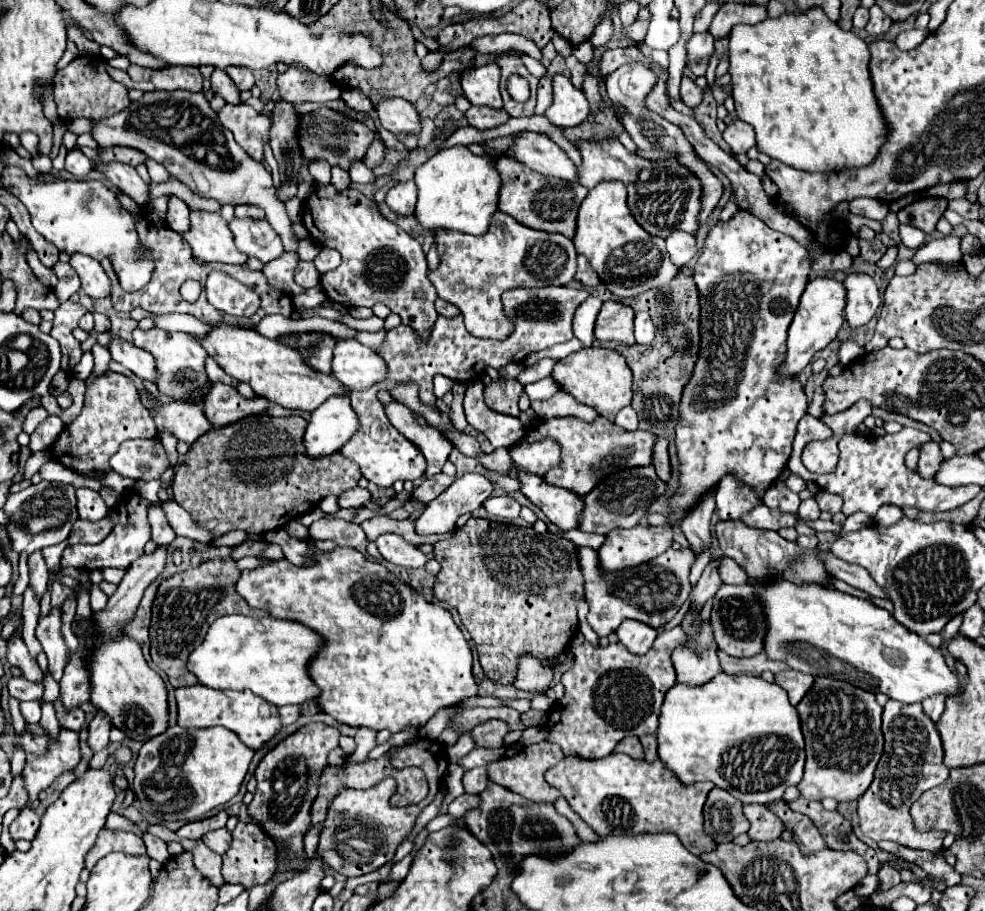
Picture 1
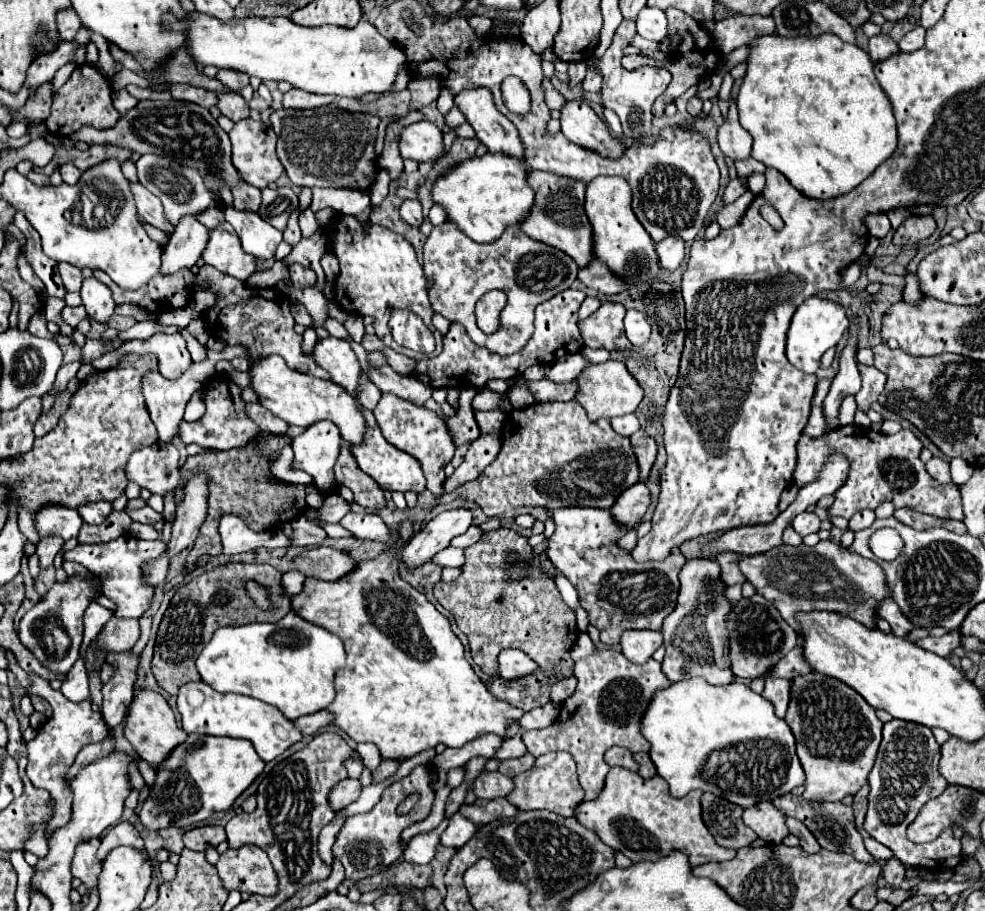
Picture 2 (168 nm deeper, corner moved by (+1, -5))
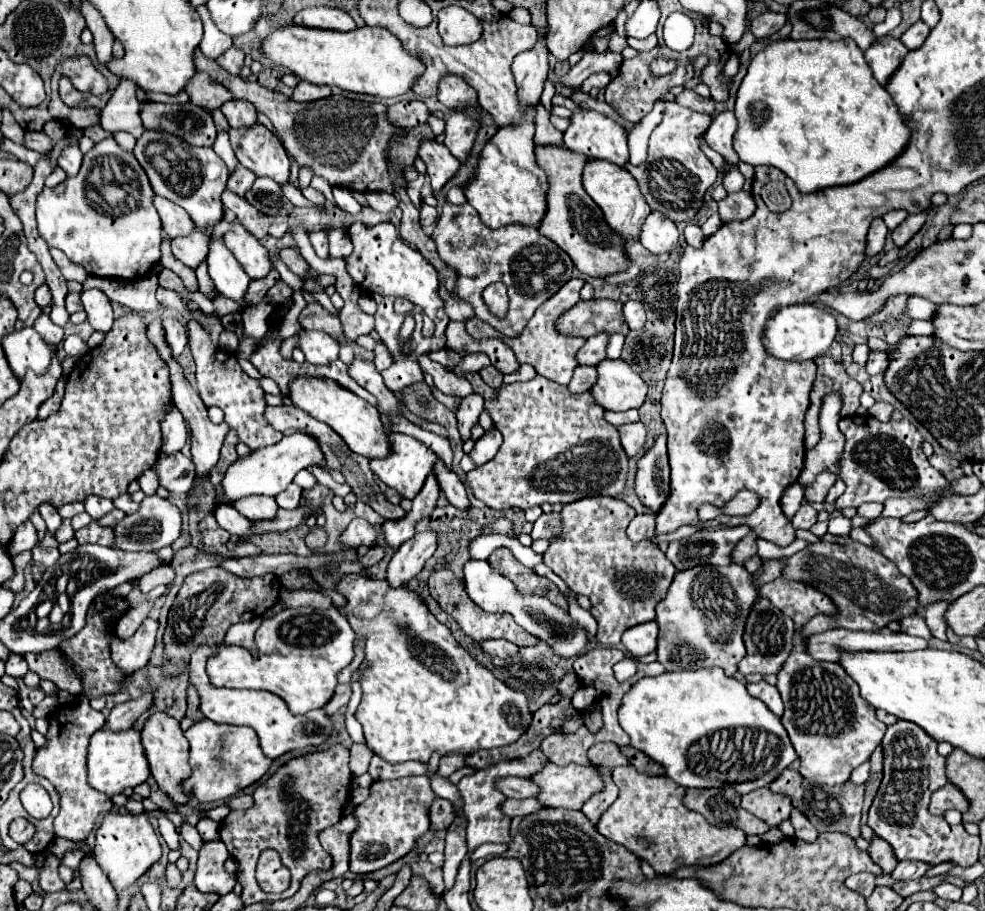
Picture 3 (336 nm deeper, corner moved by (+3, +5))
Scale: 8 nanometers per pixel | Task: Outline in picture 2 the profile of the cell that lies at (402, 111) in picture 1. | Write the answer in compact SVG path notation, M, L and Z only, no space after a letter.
M428 120L404 126L400 134L400 154L416 162L440 158L444 154L442 132Z

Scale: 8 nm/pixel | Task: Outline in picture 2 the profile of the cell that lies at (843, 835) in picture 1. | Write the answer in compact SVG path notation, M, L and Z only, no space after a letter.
M786 794L786 796L780 796L780 798L774 798L772 804L782 810L786 816L794 816L798 818L800 822L804 822L808 826L808 830L816 836L818 844L826 850L832 850L832 852L846 852L850 856L854 856L856 860L860 862L866 862L866 864L876 864L874 856L864 848L864 842L862 842L862 836L858 834L856 826L854 826L854 814L852 814L852 808L850 806L844 806L842 802L808 802L804 798L796 798L792 794Z

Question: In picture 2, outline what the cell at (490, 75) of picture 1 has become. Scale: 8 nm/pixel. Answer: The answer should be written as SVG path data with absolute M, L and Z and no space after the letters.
M472 88L460 92L454 102L466 116L468 124L474 128L476 138L488 148L488 152L506 152L506 156L516 156L528 168L518 130L506 116L496 110L488 88Z

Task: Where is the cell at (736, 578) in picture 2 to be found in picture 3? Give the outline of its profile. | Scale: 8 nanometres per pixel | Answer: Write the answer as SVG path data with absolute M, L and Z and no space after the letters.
M756 532L746 534L746 536L738 542L738 546L736 546L736 550L734 550L734 562L744 564L748 558L752 558L752 556L756 554L756 540L758 540L758 534L756 534Z

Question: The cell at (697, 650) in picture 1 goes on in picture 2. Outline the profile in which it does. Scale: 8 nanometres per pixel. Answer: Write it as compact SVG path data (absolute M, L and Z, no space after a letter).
M702 556L690 558L680 572L678 606L662 626L666 644L662 672L670 682L700 676L710 684L730 684L734 678L728 660L728 630L724 626L724 616L732 604L724 598L724 584L718 578L718 562Z

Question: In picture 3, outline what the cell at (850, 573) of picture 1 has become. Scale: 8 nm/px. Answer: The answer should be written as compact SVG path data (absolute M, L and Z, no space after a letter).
M912 614L912 616L904 618L900 622L900 626L902 626L902 632L906 632L910 636L920 636L924 640L932 638L932 634L930 634L930 630L928 630L928 626L926 626L926 622L924 622L924 618L920 614Z

